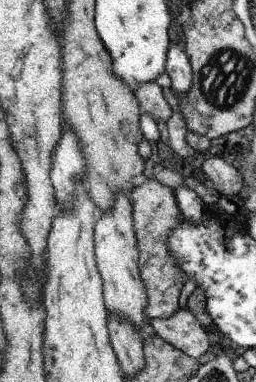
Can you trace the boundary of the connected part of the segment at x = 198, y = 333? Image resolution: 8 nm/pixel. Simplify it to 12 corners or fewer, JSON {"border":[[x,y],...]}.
{"border":[[187,307],[154,318],[154,335],[194,360],[210,349]]}

